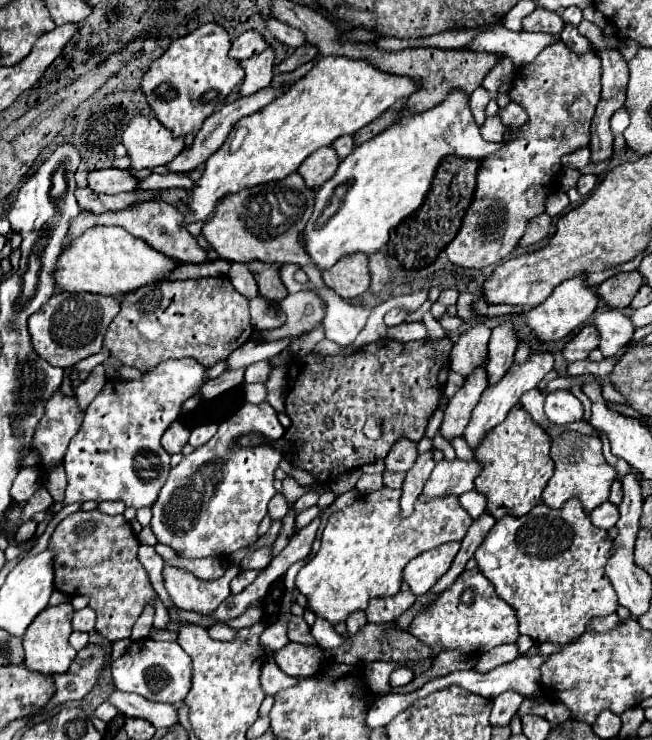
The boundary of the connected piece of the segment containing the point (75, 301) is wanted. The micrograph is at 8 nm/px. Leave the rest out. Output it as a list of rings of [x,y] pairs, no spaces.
[[[55,293],[29,317],[29,333],[35,351],[55,367],[71,367],[77,361],[101,351],[103,335],[119,313],[119,299],[91,293]]]

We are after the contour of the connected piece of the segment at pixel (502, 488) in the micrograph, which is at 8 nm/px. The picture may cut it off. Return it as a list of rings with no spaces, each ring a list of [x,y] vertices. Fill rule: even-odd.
[[[515,405],[507,419],[487,433],[487,437],[475,449],[475,459],[485,463],[485,469],[475,479],[475,489],[487,497],[487,513],[491,513],[495,519],[505,515],[521,517],[541,503],[541,493],[555,471],[555,463],[549,457],[549,447],[551,437],[547,437],[547,433],[535,425],[523,405]]]

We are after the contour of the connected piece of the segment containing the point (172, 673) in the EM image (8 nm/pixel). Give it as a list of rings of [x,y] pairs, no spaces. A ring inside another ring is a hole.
[[[147,637],[133,641],[127,653],[111,663],[111,675],[119,691],[137,693],[149,701],[179,703],[191,689],[191,657],[179,643],[165,643]]]

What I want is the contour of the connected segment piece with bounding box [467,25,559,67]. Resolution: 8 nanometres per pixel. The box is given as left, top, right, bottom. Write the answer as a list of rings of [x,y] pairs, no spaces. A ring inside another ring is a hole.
[[[499,25],[493,31],[479,33],[475,41],[467,45],[467,49],[501,53],[509,57],[517,67],[523,67],[531,63],[547,45],[553,45],[555,41],[559,41],[559,37],[551,37],[549,33],[527,33],[527,31],[515,33]]]

